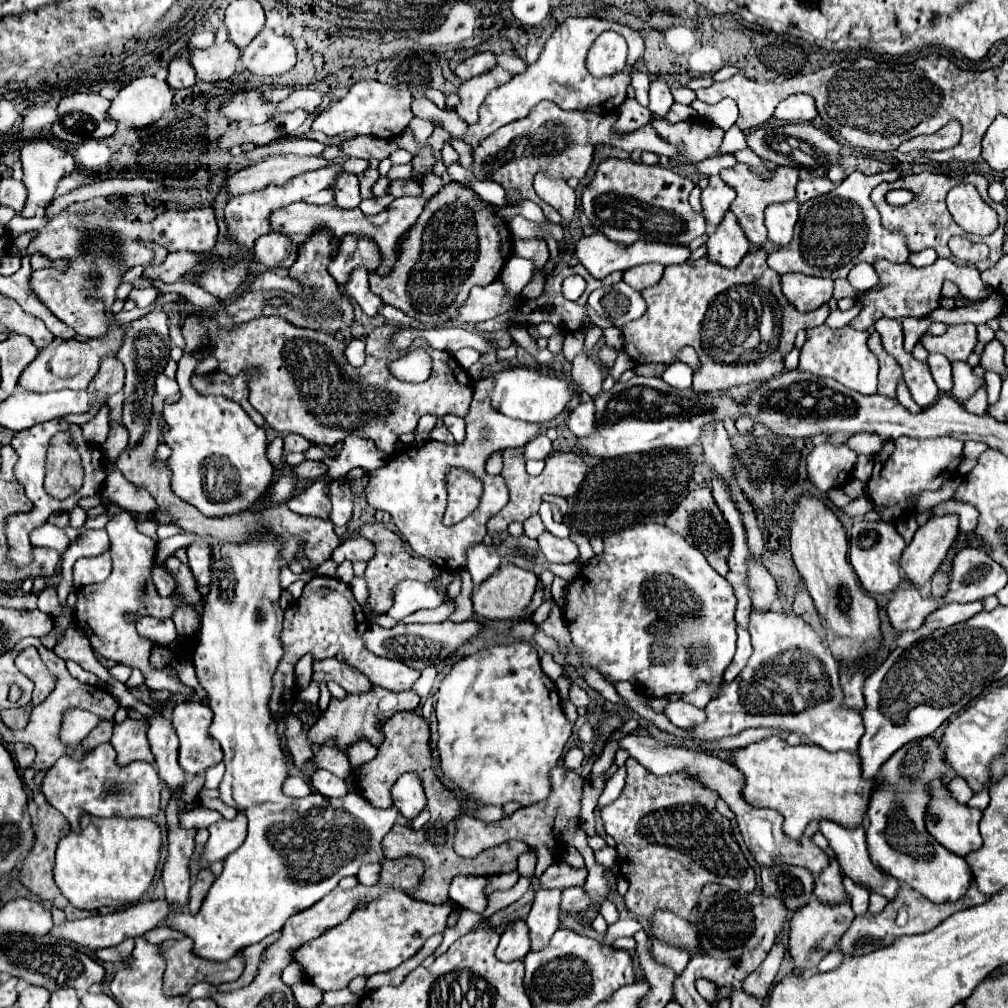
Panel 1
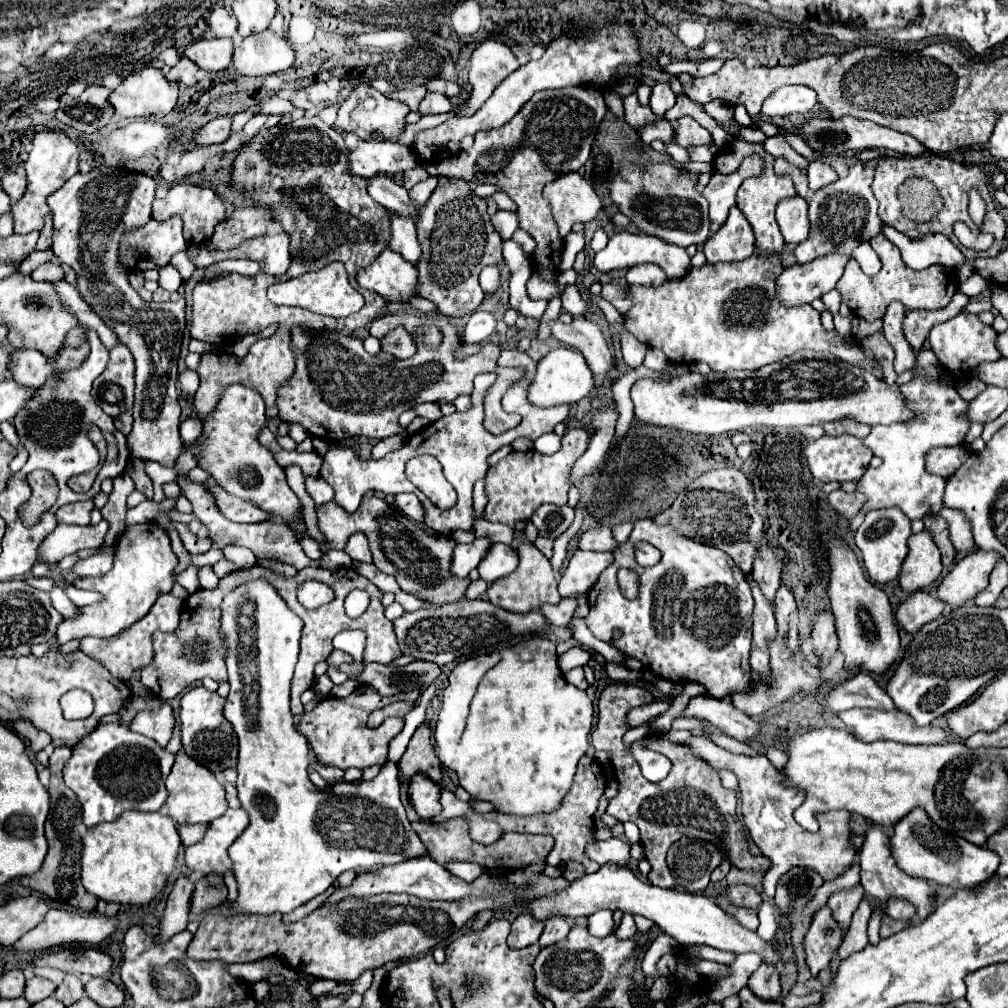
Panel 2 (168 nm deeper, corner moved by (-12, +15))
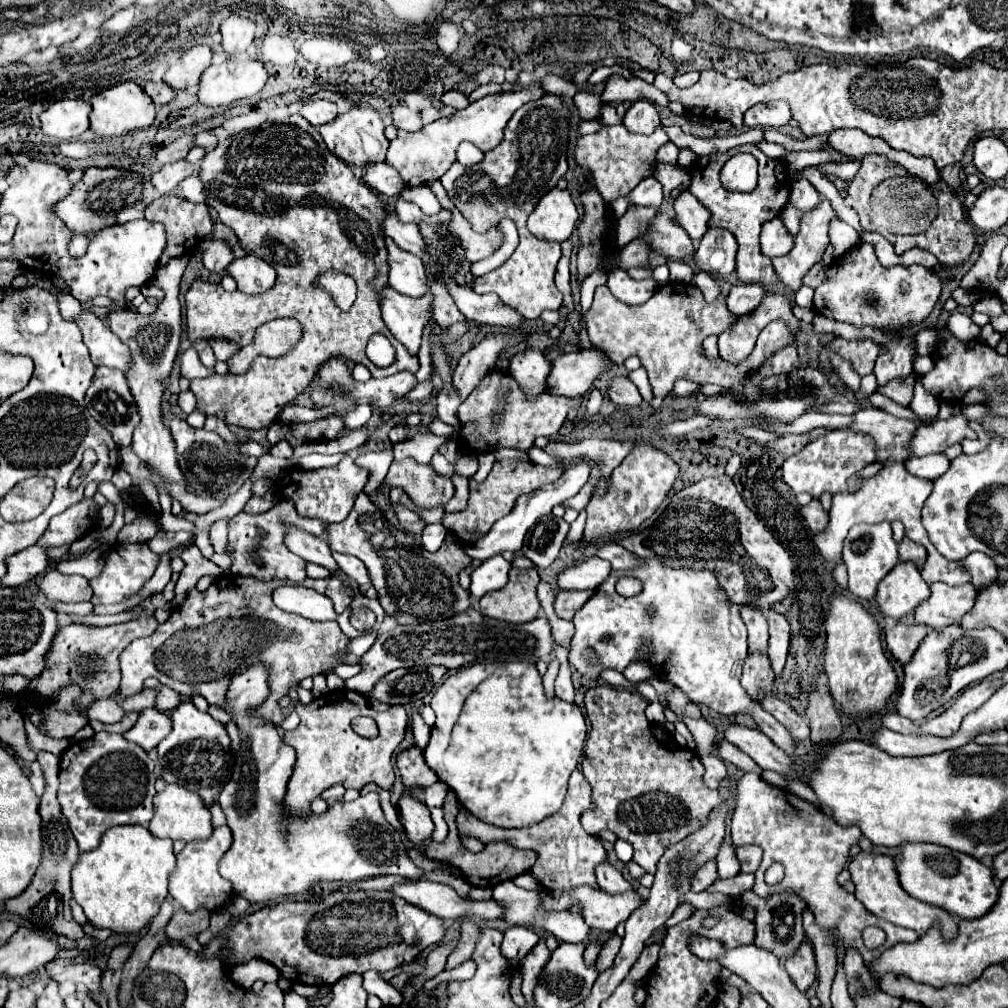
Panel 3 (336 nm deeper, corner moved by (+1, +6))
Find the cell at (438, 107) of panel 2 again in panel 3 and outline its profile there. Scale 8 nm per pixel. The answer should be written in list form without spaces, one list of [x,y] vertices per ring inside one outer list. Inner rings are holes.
[[[405,105],[395,107],[395,109],[393,109],[393,113],[391,113],[391,117],[393,117],[393,125],[395,125],[395,129],[403,129],[403,131],[417,131],[417,129],[421,129],[421,127],[423,127],[419,113],[411,111],[411,109],[409,109],[409,107],[405,107]]]

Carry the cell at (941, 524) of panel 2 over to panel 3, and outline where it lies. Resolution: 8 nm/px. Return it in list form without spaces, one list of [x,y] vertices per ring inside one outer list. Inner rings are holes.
[[[903,537],[903,541],[899,543],[899,559],[901,561],[913,561],[917,565],[917,569],[921,569],[925,565],[925,557],[927,557],[927,551],[923,545],[913,543],[911,539]]]

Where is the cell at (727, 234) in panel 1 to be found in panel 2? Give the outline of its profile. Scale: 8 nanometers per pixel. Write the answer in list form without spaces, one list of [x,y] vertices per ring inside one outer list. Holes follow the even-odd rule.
[[[738,206],[730,208],[728,220],[704,244],[706,260],[710,264],[746,260],[748,256],[754,254],[754,250],[756,250],[754,232]]]

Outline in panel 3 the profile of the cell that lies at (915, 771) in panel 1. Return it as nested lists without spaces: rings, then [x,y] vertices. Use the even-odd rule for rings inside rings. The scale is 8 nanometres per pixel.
[[[903,845],[897,871],[901,885],[909,895],[945,909],[957,919],[979,919],[989,913],[999,899],[999,887],[995,887],[989,867],[971,855],[939,845]]]

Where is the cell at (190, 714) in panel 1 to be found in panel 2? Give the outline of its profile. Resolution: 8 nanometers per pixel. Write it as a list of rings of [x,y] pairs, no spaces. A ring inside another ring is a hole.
[[[196,686],[182,696],[182,708],[180,708],[182,744],[194,760],[204,764],[212,772],[232,768],[236,764],[236,754],[238,754],[238,740],[234,736],[234,730],[230,728],[230,722],[222,716],[222,708],[224,708],[224,698],[220,698],[216,692],[206,690],[204,686]]]

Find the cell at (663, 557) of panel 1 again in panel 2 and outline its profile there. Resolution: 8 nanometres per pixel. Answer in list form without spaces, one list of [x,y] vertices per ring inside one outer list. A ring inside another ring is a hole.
[[[638,518],[634,520],[634,530],[628,538],[628,542],[620,544],[614,552],[614,562],[600,574],[598,582],[588,590],[588,606],[590,612],[586,616],[586,624],[590,632],[604,642],[614,642],[618,650],[624,654],[632,654],[636,646],[636,660],[644,664],[644,670],[666,678],[670,682],[698,682],[704,684],[710,692],[710,696],[716,698],[730,698],[734,692],[750,690],[752,674],[750,674],[750,644],[752,644],[752,624],[750,624],[750,612],[754,608],[754,600],[750,596],[750,586],[746,584],[744,574],[740,568],[726,556],[726,552],[704,546],[692,538],[686,538],[678,534],[678,530],[672,524],[656,524],[652,518]],[[636,542],[650,542],[662,552],[662,560],[656,566],[642,568],[634,560],[634,544]],[[618,568],[630,568],[640,574],[640,594],[636,600],[628,600],[620,594],[616,572]],[[626,620],[636,620],[636,636],[626,634]],[[614,632],[620,632],[620,636],[614,640]]]

